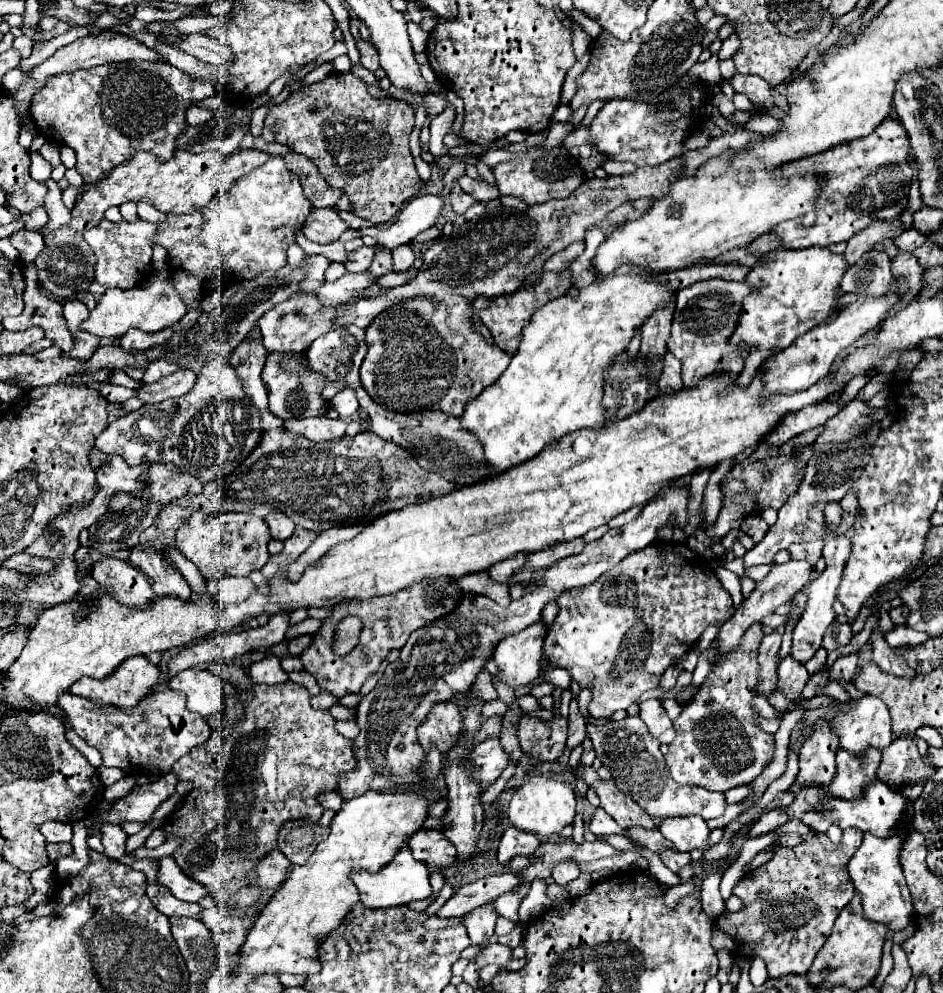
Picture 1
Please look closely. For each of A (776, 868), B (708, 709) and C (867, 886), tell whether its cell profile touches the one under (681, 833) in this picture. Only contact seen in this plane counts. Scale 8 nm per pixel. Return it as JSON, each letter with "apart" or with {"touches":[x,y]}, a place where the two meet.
{"A":"apart","B":"apart","C":"apart"}

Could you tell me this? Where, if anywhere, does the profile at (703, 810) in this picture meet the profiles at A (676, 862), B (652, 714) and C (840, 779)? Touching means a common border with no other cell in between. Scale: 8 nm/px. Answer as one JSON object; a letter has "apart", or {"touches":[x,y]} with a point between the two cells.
{"A":"apart","B":{"touches":[648,730]},"C":"apart"}

